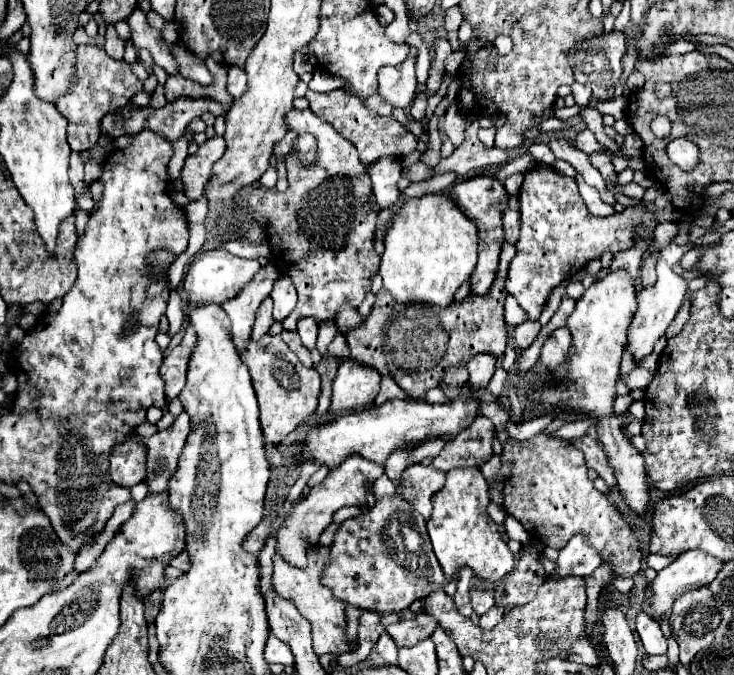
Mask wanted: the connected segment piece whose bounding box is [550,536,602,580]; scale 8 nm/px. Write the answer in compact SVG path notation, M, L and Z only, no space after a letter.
M576 536L564 550L560 550L560 556L556 560L556 570L550 574L550 578L560 580L566 576L590 576L600 566L600 556L584 542L584 538Z

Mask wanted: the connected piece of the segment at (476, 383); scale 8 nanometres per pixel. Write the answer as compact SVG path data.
M476 354L468 360L468 372L470 372L470 386L480 388L488 386L494 370L496 370L496 356L492 354Z

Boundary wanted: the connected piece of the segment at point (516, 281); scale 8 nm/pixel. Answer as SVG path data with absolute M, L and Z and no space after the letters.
M540 164L534 170L524 174L524 182L522 182L522 188L520 188L518 196L520 196L522 228L520 228L520 240L516 244L516 256L510 264L506 290L528 312L530 320L540 318L542 306L548 300L550 292L556 286L560 286L566 278L580 272L590 260L598 260L606 250L610 250L612 254L618 254L622 250L632 248L636 244L636 240L646 240L658 224L656 216L652 212L644 210L644 208L626 208L622 214L612 214L608 218L598 218L598 216L590 214L584 200L582 200L582 196L580 196L580 192L578 192L576 180L554 172L546 164Z

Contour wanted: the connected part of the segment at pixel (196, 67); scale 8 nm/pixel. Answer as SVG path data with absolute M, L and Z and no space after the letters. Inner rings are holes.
M174 46L172 48L172 54L174 54L174 60L176 60L176 66L178 66L178 74L182 74L184 78L190 78L190 80L196 80L198 84L202 86L208 86L212 84L212 74L208 72L204 60L196 58L194 54L190 54L188 50L184 50L184 46Z

